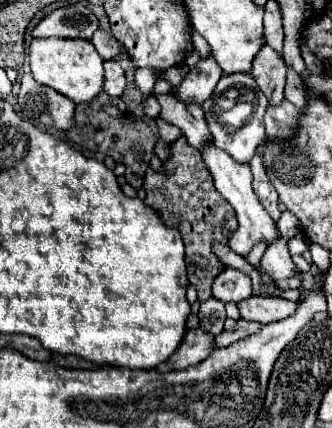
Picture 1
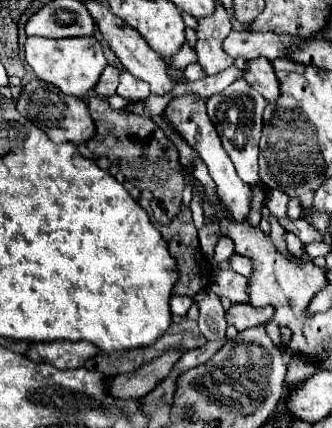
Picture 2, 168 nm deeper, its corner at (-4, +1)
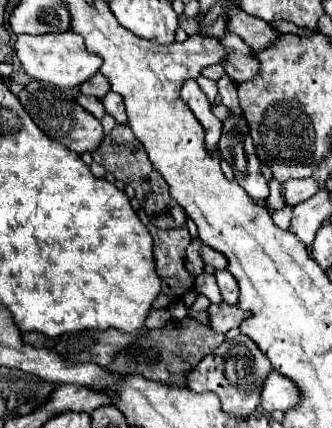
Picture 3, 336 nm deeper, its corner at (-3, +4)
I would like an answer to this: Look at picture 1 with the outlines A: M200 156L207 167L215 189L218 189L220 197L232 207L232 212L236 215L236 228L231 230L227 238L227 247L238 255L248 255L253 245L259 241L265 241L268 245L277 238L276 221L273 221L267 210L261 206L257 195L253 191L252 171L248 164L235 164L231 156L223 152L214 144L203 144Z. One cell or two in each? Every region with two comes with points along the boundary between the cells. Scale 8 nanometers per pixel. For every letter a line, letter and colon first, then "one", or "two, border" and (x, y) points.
A: one

